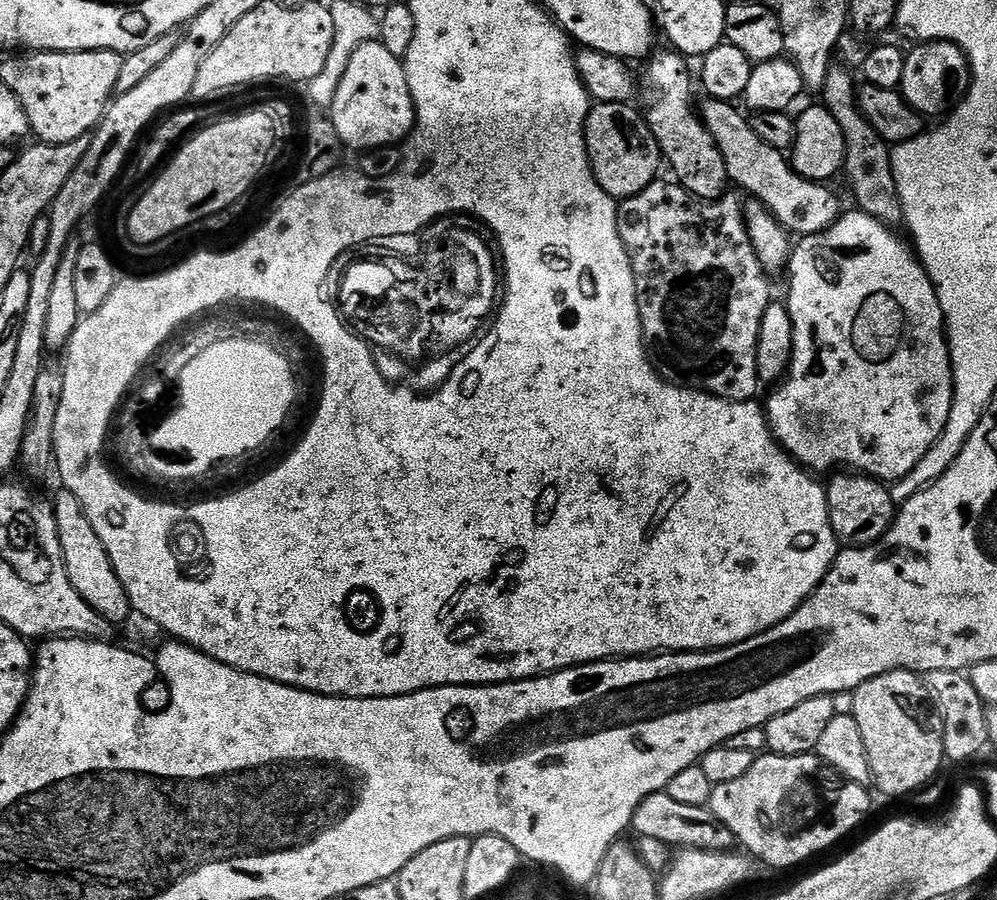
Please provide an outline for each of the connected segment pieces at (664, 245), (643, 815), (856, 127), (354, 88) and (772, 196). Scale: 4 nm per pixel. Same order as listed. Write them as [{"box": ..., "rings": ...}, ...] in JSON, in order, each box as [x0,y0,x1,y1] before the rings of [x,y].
[{"box":[618,178,773,400],"rings":[[[664,178],[657,179],[655,184],[646,186],[642,194],[634,194],[630,198],[619,201],[618,234],[622,234],[622,246],[626,246],[626,254],[632,259],[634,286],[638,298],[638,314],[642,322],[644,347],[656,369],[669,382],[683,382],[697,390],[703,389],[712,396],[720,396],[724,400],[756,400],[756,391],[762,388],[758,378],[758,330],[762,330],[762,314],[766,314],[769,304],[773,303],[770,277],[758,262],[758,254],[754,254],[754,246],[750,242],[750,234],[744,221],[744,204],[739,195],[725,194],[716,200],[699,200],[675,182],[667,184]]]},{"box":[631,790,736,852],"rings":[[[667,790],[655,792],[641,802],[638,810],[634,810],[631,831],[639,838],[654,838],[668,845],[672,850],[697,848],[707,852],[726,852],[736,844],[730,826],[723,824],[711,807],[686,806],[682,802],[674,802]]]},{"box":[822,66,904,226],"rings":[[[841,66],[829,68],[822,93],[823,107],[828,108],[830,114],[834,114],[835,121],[842,129],[842,138],[846,142],[842,172],[845,177],[848,175],[848,188],[856,199],[855,207],[859,211],[878,218],[878,222],[883,224],[900,226],[904,224],[904,211],[898,198],[898,186],[894,182],[892,148],[860,113],[860,103],[856,100],[858,84],[857,81],[852,81],[852,76],[853,73],[847,68]]]},{"box":[330,40,416,150],"rings":[[[371,40],[358,46],[358,50],[354,50],[354,55],[350,58],[350,66],[346,66],[346,74],[342,74],[342,82],[338,82],[338,94],[334,94],[330,115],[334,122],[334,130],[338,130],[338,138],[342,138],[345,149],[367,150],[396,146],[407,141],[416,126],[416,107],[410,94],[410,82],[406,82],[403,59],[390,54],[380,40]]]},{"box":[698,98,842,237],"rings":[[[707,98],[701,101],[698,104],[700,120],[716,140],[718,150],[726,162],[729,181],[735,187],[737,184],[741,193],[749,192],[747,195],[751,199],[765,204],[781,226],[797,237],[825,232],[835,222],[836,217],[841,215],[842,207],[828,186],[802,178],[802,174],[795,172],[785,153],[774,150],[774,146],[766,146],[766,142],[754,134],[751,119],[747,115],[744,117],[736,109],[735,103]]]}]

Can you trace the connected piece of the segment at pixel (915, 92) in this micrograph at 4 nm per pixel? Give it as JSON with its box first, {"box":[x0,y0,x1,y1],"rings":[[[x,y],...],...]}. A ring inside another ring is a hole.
{"box":[898,40,972,118],"rings":[[[925,40],[915,45],[913,52],[909,51],[904,58],[904,69],[902,70],[902,82],[898,89],[904,101],[919,112],[925,118],[931,116],[943,117],[957,102],[964,99],[968,92],[968,85],[972,83],[972,71],[968,65],[968,59],[964,51],[954,42],[949,40]]]}

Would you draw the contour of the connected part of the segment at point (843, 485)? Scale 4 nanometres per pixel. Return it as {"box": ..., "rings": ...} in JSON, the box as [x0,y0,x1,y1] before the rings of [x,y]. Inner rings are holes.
{"box":[826,470,898,548],"rings":[[[855,470],[837,471],[832,478],[833,480],[826,484],[826,502],[830,526],[837,541],[850,548],[864,548],[884,539],[884,535],[896,520],[898,511],[897,501],[892,499],[889,485]]]}

